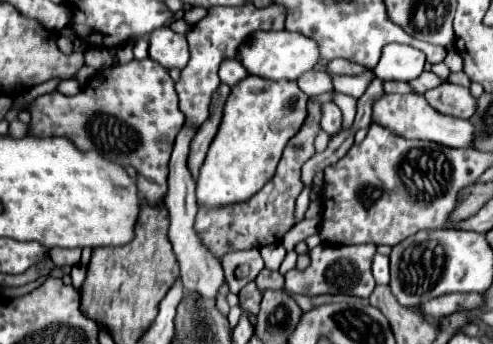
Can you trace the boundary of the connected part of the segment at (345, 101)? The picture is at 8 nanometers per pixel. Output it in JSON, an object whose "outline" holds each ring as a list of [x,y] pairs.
{"outline":[[[333,91],[333,101],[335,104],[337,104],[337,106],[339,106],[340,110],[342,111],[343,129],[341,129],[341,131],[350,128],[356,116],[357,99]]]}

